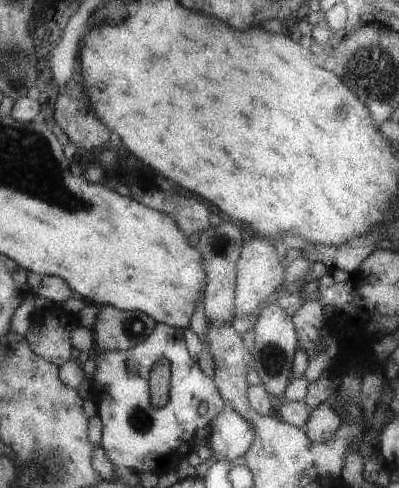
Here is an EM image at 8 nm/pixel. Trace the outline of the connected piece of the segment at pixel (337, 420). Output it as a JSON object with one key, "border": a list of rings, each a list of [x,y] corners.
{"border":[[[325,398],[312,410],[311,418],[305,424],[305,432],[312,442],[325,443],[331,440],[342,422],[343,419],[331,408],[328,399]]]}

